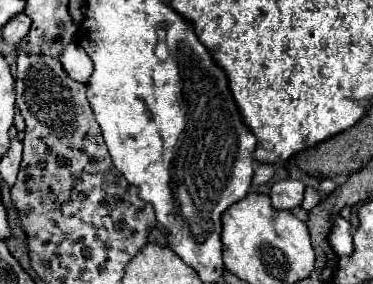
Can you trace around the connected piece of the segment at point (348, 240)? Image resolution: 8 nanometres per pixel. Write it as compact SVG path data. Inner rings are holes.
M336 214L332 220L332 230L330 230L330 244L336 250L338 256L350 256L352 254L352 232L350 232L350 222Z

